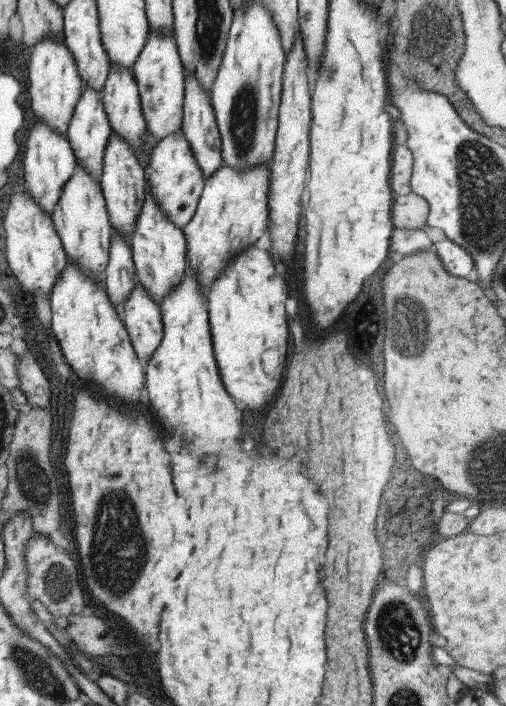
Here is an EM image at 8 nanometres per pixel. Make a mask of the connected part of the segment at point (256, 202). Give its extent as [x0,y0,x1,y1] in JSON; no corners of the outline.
[182,164,270,288]

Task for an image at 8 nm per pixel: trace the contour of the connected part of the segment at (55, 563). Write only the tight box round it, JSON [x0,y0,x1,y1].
[24,532,87,616]

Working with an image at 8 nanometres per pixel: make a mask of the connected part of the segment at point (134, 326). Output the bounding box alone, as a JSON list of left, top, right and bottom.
[121,280,162,365]

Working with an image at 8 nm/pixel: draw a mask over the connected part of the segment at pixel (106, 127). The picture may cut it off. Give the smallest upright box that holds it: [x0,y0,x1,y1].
[67,86,112,182]

